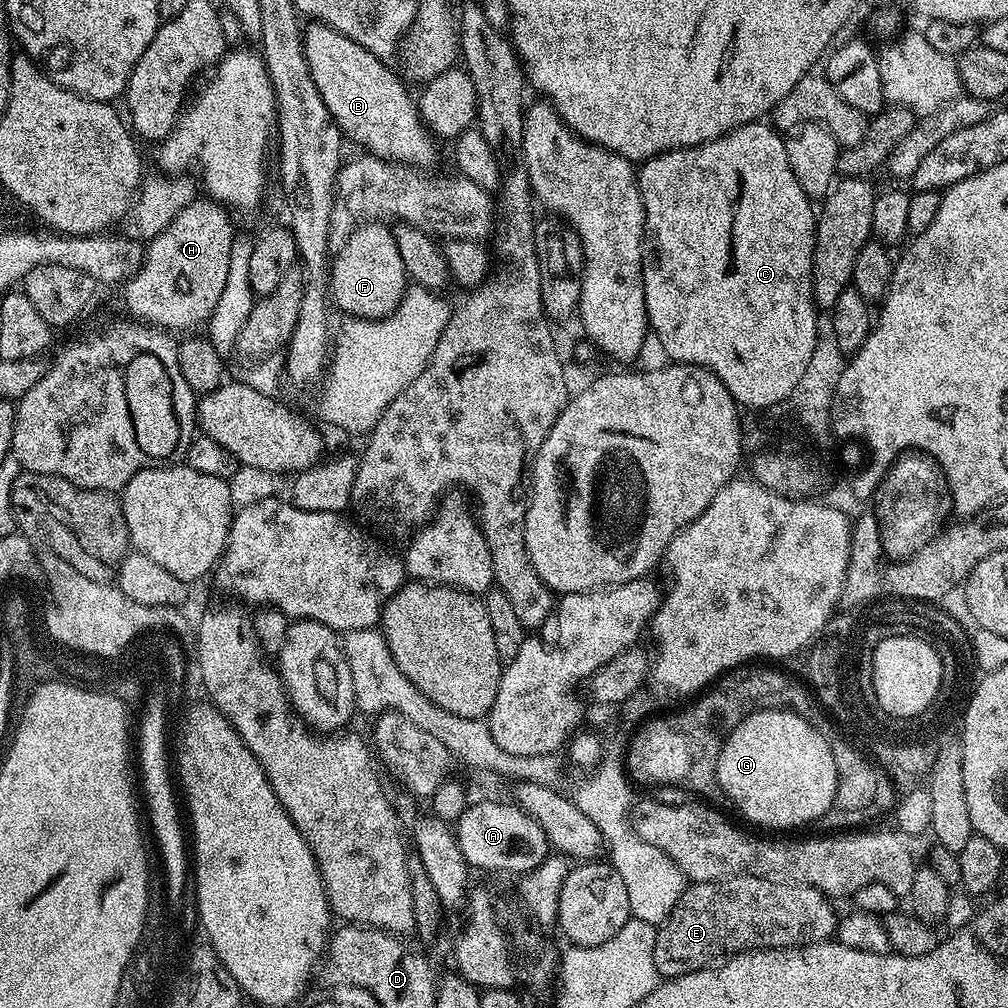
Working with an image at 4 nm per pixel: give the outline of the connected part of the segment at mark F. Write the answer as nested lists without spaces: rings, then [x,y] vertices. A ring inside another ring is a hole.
[[[384,222],[360,224],[346,246],[335,249],[330,260],[330,300],[348,318],[381,320],[402,302],[404,292],[410,287],[408,271],[398,254],[398,242],[392,228]]]

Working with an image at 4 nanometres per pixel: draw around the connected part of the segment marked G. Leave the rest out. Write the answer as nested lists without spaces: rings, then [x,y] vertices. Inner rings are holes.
[[[773,710],[770,712],[755,712],[754,715],[748,716],[741,722],[731,736],[724,741],[724,748],[720,751],[718,758],[718,766],[716,767],[716,780],[720,784],[720,788],[725,797],[745,816],[748,820],[753,820],[756,824],[765,824],[768,828],[796,828],[799,824],[811,825],[817,819],[826,814],[828,808],[836,803],[836,767],[834,766],[834,754],[830,754],[829,740],[817,730],[814,726],[810,726],[810,722],[806,722],[795,712],[787,710]]]

